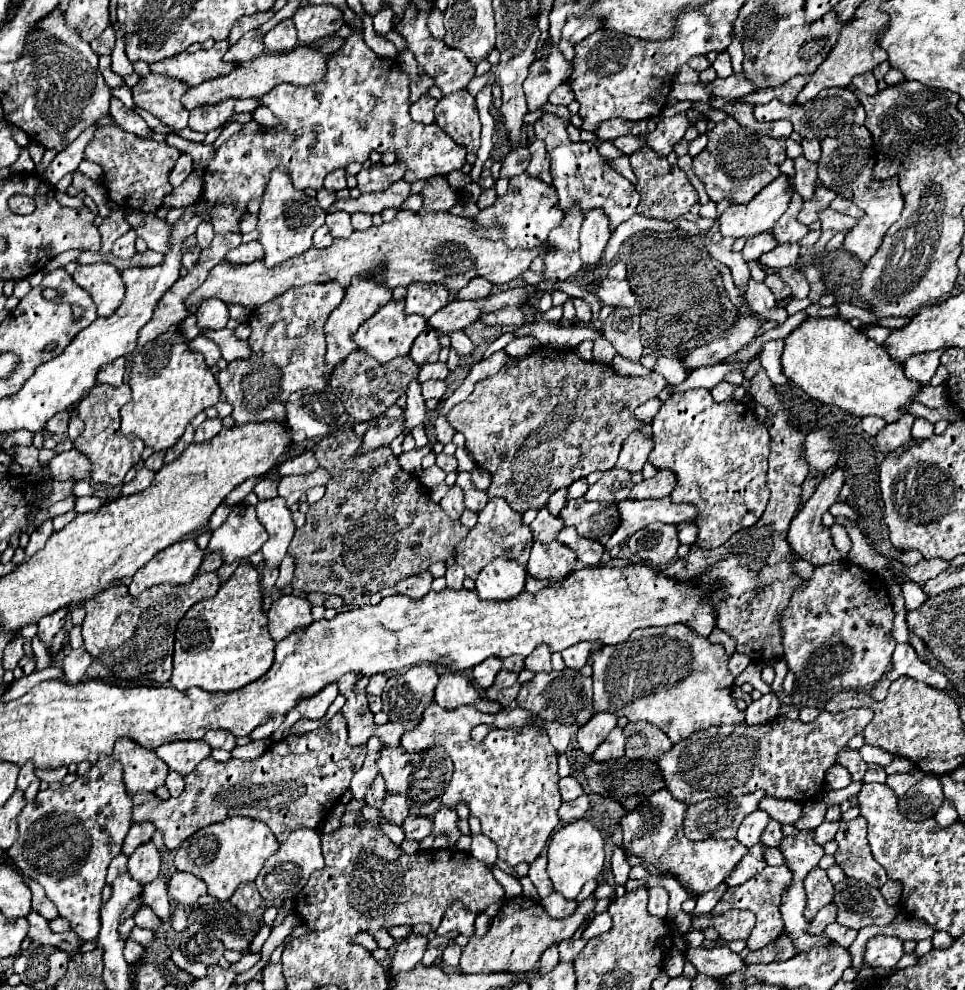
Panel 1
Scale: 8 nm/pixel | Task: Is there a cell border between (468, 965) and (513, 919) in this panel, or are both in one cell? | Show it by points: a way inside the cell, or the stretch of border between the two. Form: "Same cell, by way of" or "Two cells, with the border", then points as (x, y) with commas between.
Same cell, by way of (487, 942)

